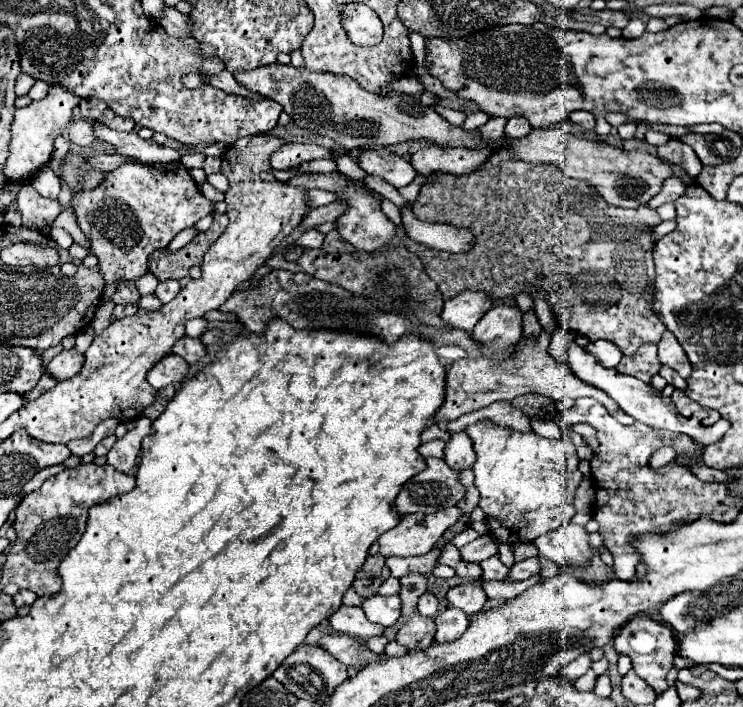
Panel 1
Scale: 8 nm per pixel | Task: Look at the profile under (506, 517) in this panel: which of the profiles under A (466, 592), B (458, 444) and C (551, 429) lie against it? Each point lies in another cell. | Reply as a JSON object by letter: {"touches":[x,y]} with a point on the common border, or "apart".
{"A":"apart","B":{"touches":[472,447]},"C":{"touches":[545,437]}}

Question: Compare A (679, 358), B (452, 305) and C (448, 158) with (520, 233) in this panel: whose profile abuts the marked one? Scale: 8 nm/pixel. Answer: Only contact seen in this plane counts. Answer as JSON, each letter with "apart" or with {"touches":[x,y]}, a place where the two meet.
{"A":{"touches":[660,337]},"B":{"touches":[471,290]},"C":{"touches":[464,172]}}

